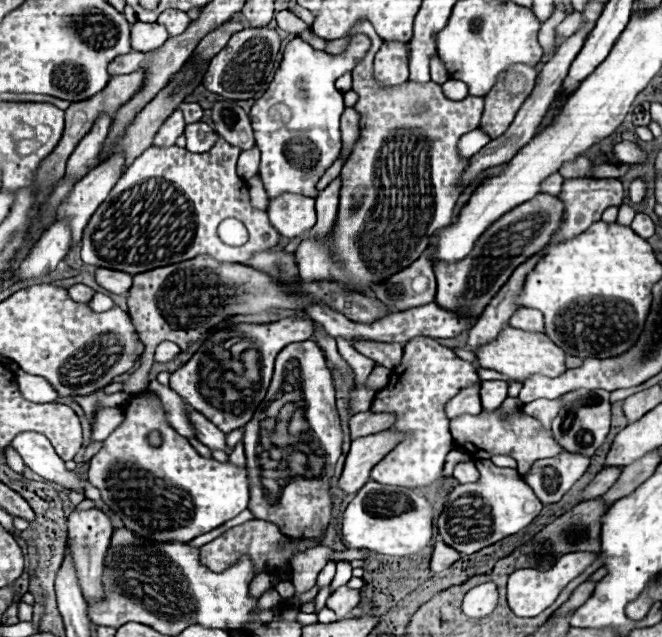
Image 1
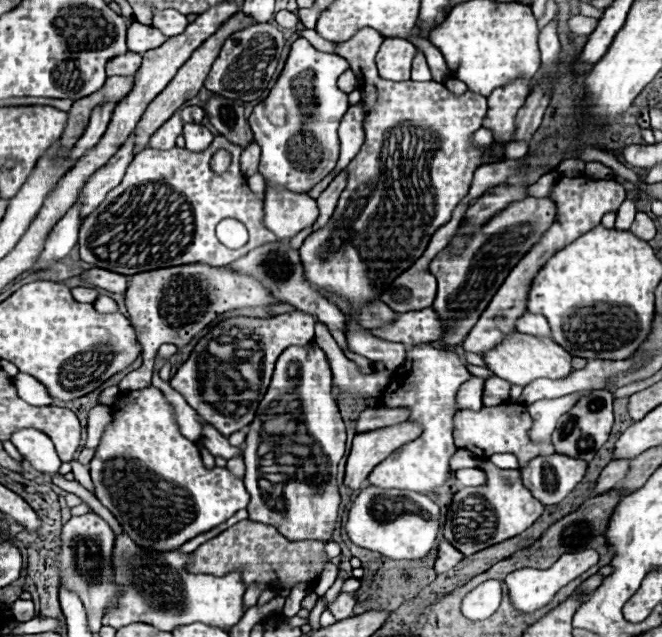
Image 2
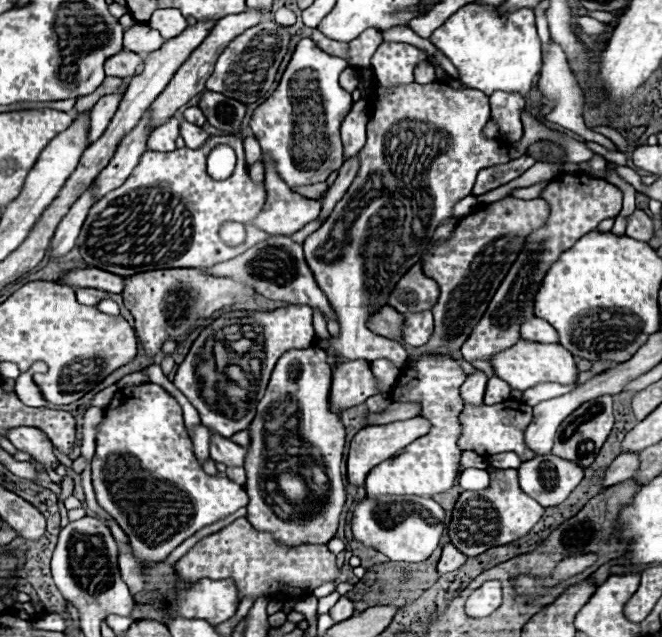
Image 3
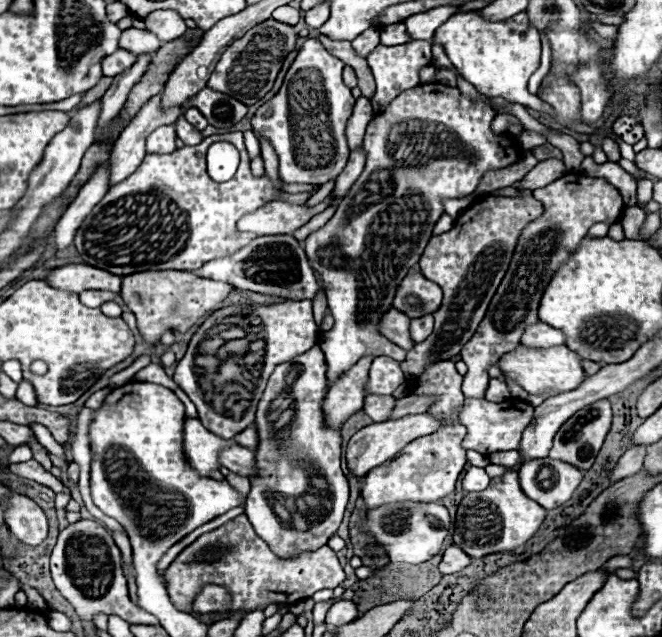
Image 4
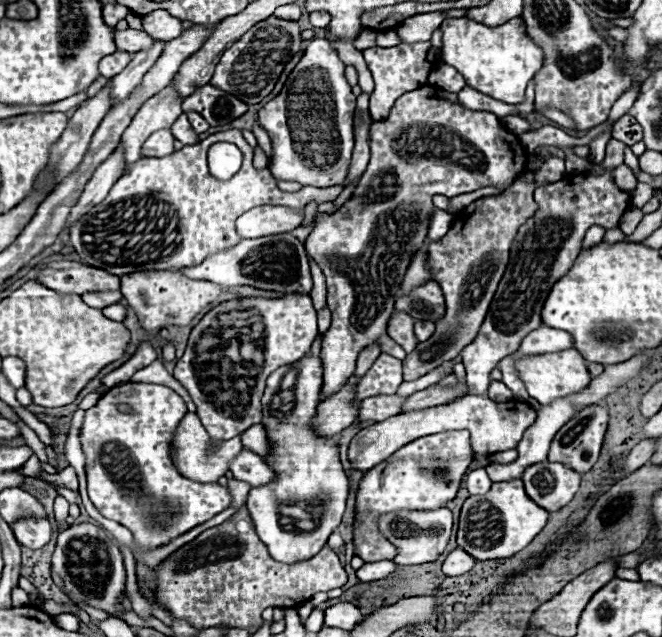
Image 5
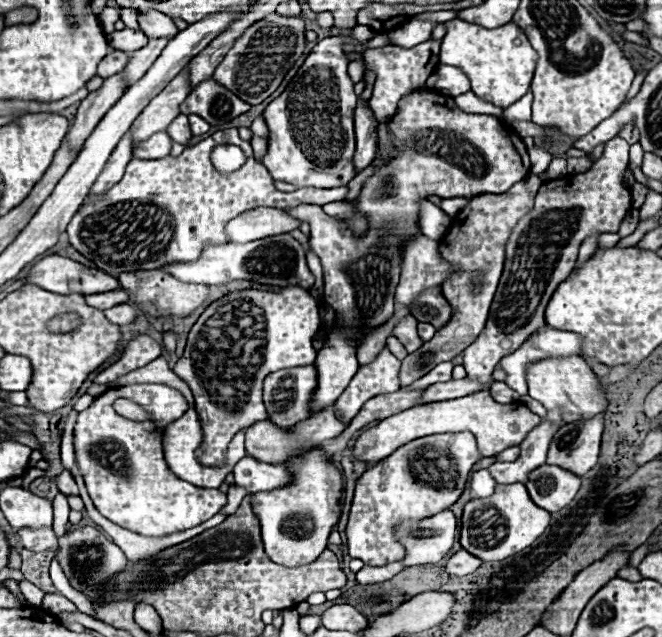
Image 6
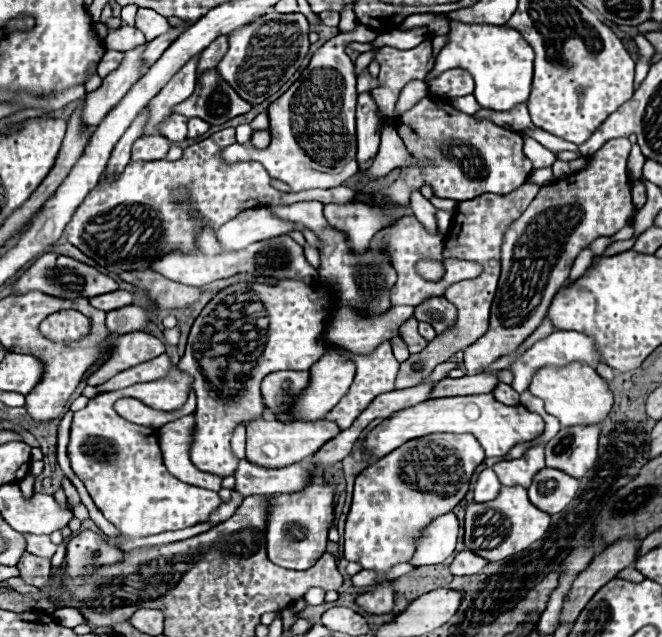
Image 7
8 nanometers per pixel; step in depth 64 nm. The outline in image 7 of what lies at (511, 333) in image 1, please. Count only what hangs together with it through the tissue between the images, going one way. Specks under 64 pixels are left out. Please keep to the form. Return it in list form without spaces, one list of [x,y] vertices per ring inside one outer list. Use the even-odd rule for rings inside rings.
[[[572,362],[570,366],[544,366],[534,374],[530,380],[530,392],[544,400],[546,412],[556,416],[562,426],[576,426],[576,424],[600,424],[604,422],[606,414],[612,408],[612,392],[608,384],[596,374],[594,368]]]

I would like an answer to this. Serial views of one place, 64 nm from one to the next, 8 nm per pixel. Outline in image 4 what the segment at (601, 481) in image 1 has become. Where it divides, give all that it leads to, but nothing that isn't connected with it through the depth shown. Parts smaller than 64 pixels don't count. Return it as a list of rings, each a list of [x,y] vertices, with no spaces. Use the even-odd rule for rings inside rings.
[[[646,446],[628,448],[626,454],[622,454],[622,458],[618,460],[618,464],[614,466],[614,470],[610,474],[612,482],[618,482],[622,478],[628,478],[630,474],[640,472],[642,466],[644,466],[644,452],[646,452]]]

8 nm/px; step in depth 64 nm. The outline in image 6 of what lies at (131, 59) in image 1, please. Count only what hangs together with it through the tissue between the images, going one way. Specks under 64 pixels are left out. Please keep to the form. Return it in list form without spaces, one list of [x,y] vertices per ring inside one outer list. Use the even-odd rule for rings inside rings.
[[[116,50],[116,52],[102,58],[102,62],[98,64],[98,76],[108,78],[112,74],[118,74],[124,70],[126,64],[128,64],[128,54],[122,54],[120,50]]]

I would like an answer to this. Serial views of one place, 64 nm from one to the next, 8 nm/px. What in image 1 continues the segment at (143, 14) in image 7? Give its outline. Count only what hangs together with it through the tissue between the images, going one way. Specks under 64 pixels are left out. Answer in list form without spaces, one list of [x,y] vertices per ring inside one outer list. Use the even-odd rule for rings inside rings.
[[[170,8],[170,10],[164,10],[164,12],[158,16],[156,22],[158,22],[158,24],[164,24],[170,36],[180,36],[180,34],[190,26],[192,20],[186,16],[186,12]]]

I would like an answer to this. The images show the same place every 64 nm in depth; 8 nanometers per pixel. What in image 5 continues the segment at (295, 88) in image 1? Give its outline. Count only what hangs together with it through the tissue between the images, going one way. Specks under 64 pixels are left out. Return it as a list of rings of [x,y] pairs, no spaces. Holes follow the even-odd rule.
[[[326,38],[310,40],[300,62],[290,72],[282,92],[256,116],[256,122],[270,134],[274,156],[270,172],[276,180],[300,182],[302,186],[328,188],[346,178],[354,148],[352,116],[356,96],[344,78],[344,64]]]

